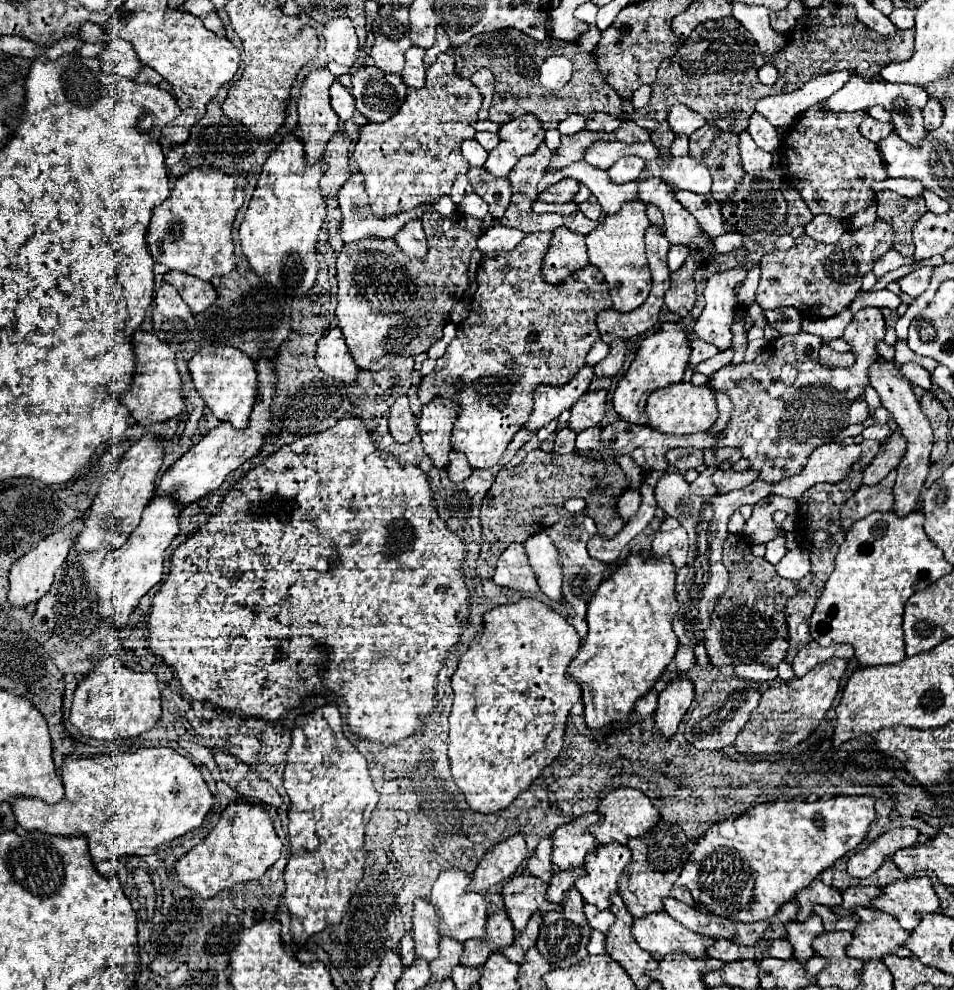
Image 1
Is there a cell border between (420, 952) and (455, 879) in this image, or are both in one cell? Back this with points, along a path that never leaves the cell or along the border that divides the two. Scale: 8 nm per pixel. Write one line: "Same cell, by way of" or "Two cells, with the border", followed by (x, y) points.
Two cells, with the border (430, 901), (430, 903), (434, 906), (434, 909), (437, 913), (438, 931), (442, 937)

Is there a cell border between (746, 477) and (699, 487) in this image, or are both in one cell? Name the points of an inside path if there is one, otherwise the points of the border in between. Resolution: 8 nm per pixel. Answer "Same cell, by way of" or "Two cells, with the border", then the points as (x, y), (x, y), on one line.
Two cells, with the border (717, 468), (716, 472), (711, 476), (711, 482), (715, 485), (718, 495)

